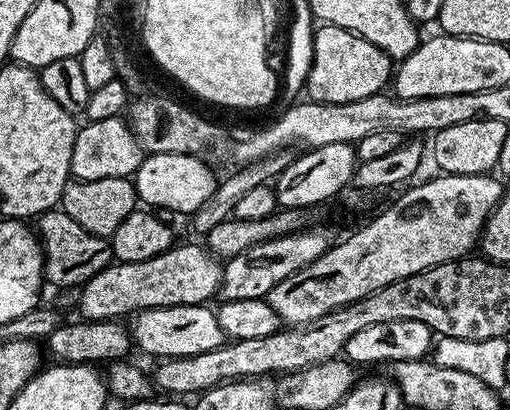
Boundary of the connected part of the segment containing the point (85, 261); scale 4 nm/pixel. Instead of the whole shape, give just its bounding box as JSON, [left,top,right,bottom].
[36,212,112,289]

